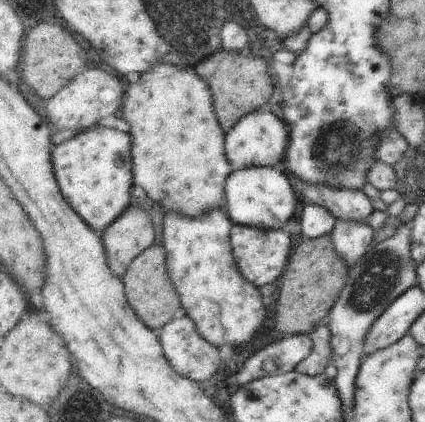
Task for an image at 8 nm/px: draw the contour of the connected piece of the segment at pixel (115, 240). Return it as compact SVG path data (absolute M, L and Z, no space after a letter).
M139 204L131 207L103 235L109 263L117 275L125 275L136 259L151 249L157 241L157 231L151 215Z

